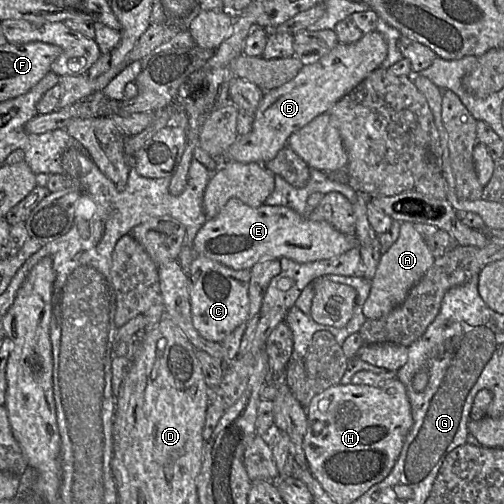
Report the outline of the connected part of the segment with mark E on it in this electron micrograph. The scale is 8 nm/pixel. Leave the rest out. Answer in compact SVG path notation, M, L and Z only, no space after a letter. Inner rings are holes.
M230 199L220 213L207 219L193 242L195 255L202 255L234 270L250 269L259 262L288 258L309 263L337 257L358 246L355 235L342 234L329 223L312 221L283 206L250 207Z

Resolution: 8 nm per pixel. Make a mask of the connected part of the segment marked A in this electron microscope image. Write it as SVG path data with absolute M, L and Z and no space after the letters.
M401 222L398 239L381 255L376 273L371 280L370 293L363 305L366 319L381 318L400 305L410 289L433 265L435 259L426 240L419 235L413 223Z

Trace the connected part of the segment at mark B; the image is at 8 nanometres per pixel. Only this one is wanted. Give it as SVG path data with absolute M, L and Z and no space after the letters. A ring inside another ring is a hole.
M379 31L371 32L353 44L338 43L320 61L306 65L290 82L267 92L254 113L249 134L239 137L218 159L219 166L226 161L259 163L272 160L287 146L289 137L352 91L371 72L381 67L387 57L387 44Z

